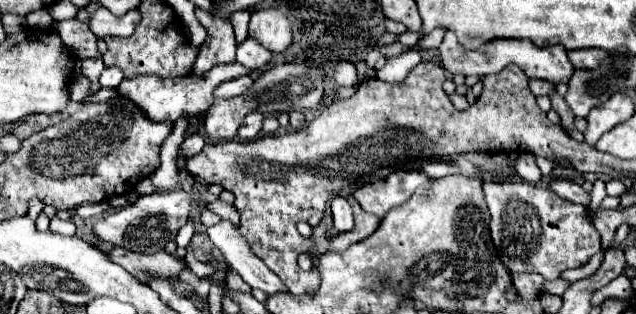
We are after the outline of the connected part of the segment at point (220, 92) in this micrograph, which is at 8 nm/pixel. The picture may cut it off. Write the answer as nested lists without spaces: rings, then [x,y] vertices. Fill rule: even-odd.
[[[241,76],[237,80],[227,80],[225,84],[219,84],[213,90],[213,98],[233,98],[233,96],[239,96],[245,90],[249,90],[251,84],[253,84],[251,76]]]

